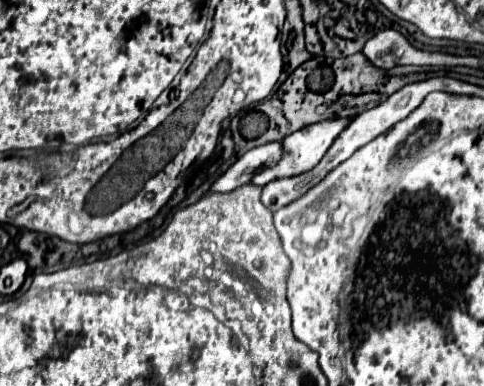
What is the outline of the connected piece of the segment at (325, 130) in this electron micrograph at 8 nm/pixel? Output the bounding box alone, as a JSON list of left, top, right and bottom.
[250,118,350,186]

